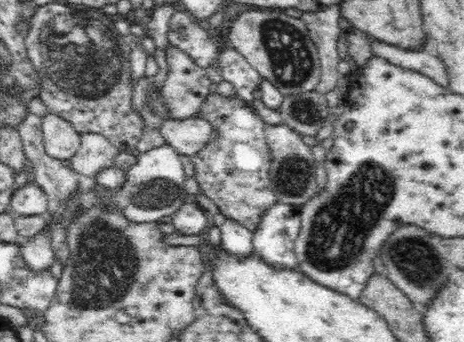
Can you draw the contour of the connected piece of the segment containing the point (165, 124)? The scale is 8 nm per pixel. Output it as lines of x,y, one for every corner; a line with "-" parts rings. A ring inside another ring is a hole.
201,117
183,118
175,120
169,118
161,122
159,133
179,154
187,156
197,155
212,134
211,123

